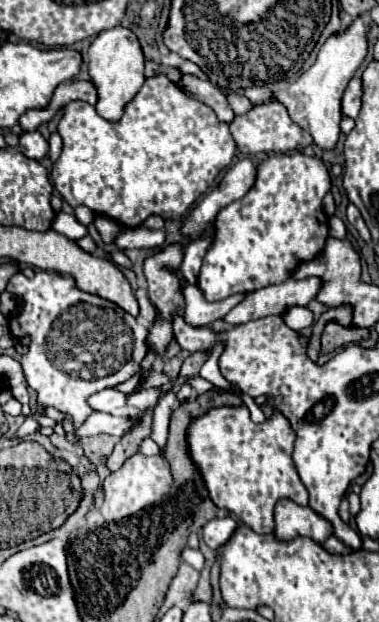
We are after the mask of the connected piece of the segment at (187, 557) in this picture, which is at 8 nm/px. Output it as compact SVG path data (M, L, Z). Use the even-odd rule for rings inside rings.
M185 548L183 554L181 554L181 558L183 558L189 566L193 566L197 572L201 572L201 568L203 568L203 564L205 564L205 558L203 558L203 554L201 554L199 550Z

